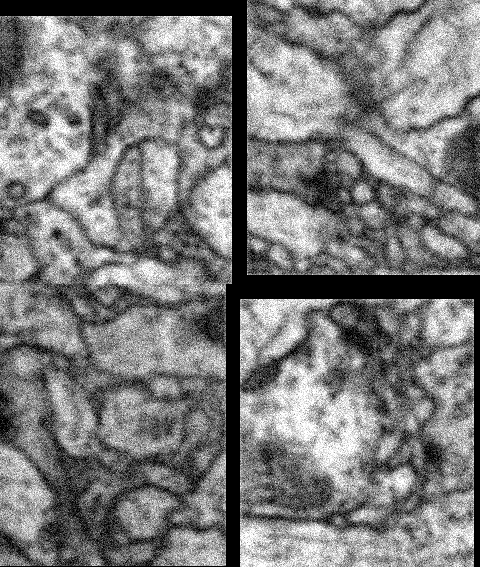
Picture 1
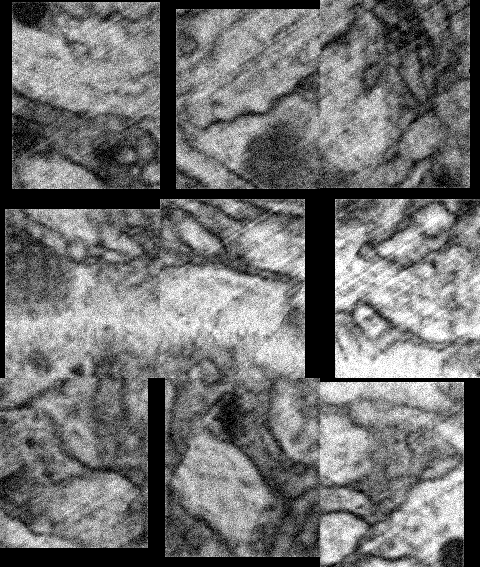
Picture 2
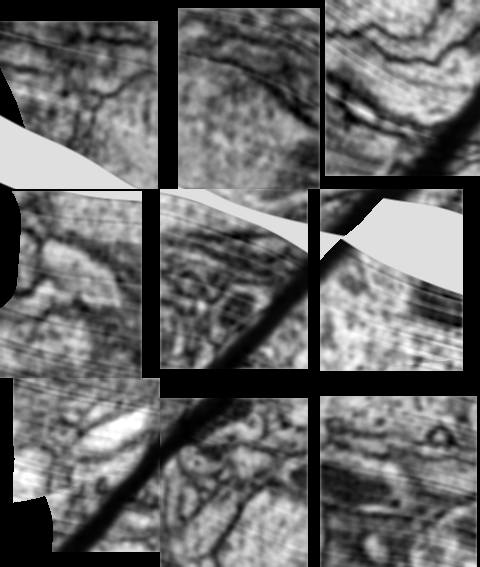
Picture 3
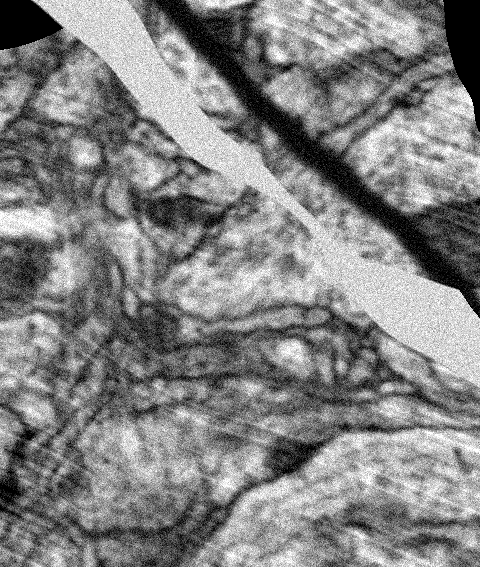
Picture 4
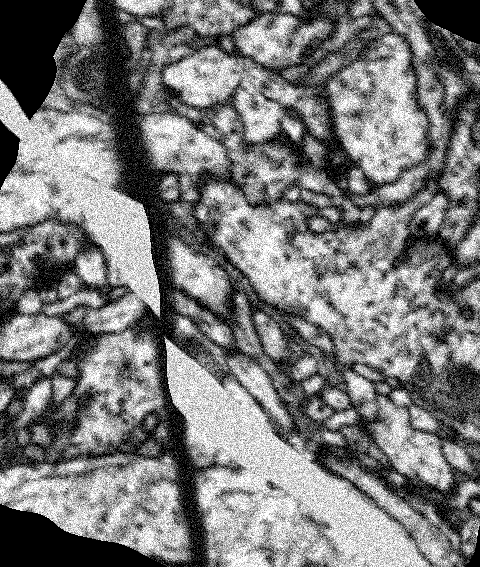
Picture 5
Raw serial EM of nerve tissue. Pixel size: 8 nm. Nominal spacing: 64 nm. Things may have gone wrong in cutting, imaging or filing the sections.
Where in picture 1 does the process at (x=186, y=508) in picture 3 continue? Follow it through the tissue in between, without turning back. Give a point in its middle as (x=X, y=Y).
(x=131, y=422)

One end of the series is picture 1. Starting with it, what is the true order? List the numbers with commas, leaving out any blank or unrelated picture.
1, 2, 5, 4, 3

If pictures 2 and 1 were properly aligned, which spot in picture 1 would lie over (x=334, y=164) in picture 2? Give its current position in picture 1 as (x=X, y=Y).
(x=309, y=472)

